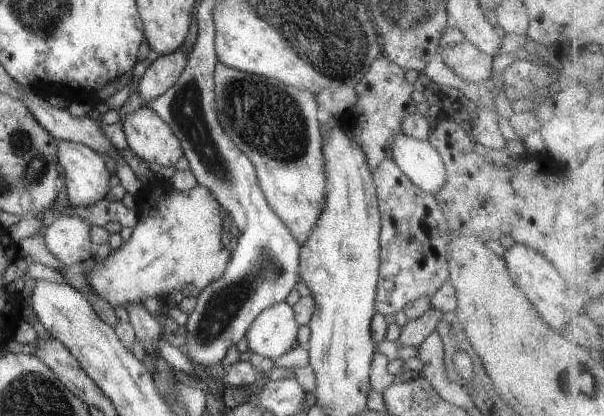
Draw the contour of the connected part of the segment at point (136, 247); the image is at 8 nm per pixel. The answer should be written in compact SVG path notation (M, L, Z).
M198 182L191 190L167 190L161 196L157 194L157 198L167 198L167 208L161 208L165 204L155 200L153 206L149 208L149 214L143 218L143 228L139 222L134 227L133 235L119 250L112 250L104 262L98 263L93 258L86 263L87 278L91 281L92 288L114 308L122 306L126 309L129 303L142 303L146 297L164 301L173 291L182 291L185 297L197 298L211 282L221 278L231 261L232 254L221 243L223 220L229 214L205 186Z

